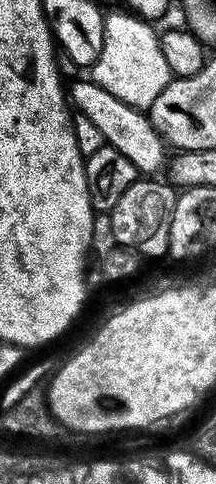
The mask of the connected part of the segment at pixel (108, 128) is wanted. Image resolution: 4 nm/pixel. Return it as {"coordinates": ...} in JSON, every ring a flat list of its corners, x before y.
{"coordinates":[[76,78,70,84,70,104,73,109,82,114,86,114,86,118,90,118,90,122,94,122,94,126,98,126,98,134,102,134,104,143,108,144,114,150,118,150,120,156,125,156,129,165,134,169,141,168,141,173,152,174,156,167,163,165,166,160,164,151,166,145,164,139,154,130,152,123,148,121,147,115,141,109,135,108,133,104,122,102,122,98,114,98,114,94,110,94,110,90,106,90,102,86,98,86,96,81,91,78,80,80]]}

